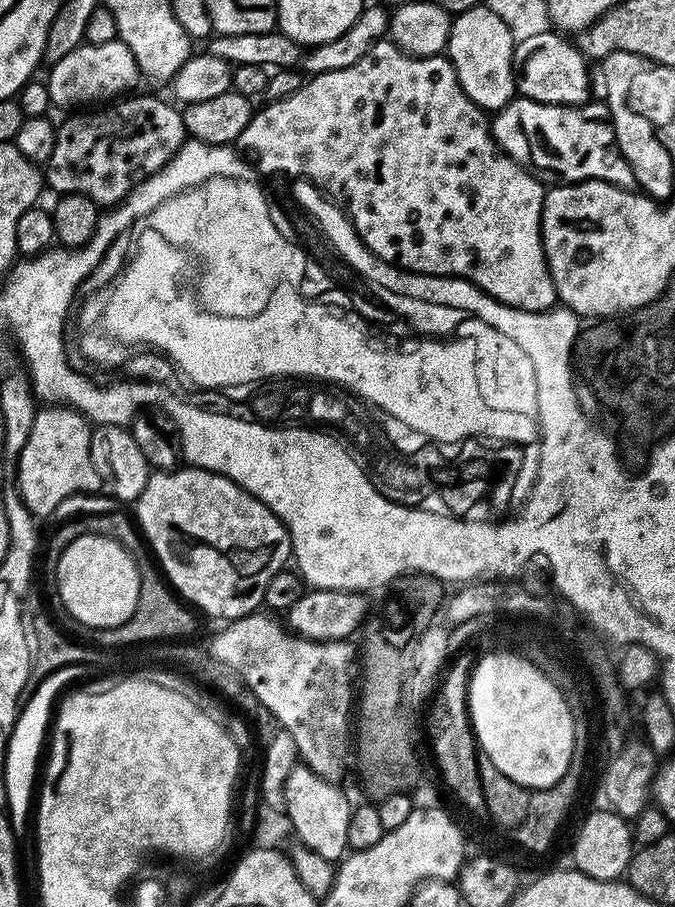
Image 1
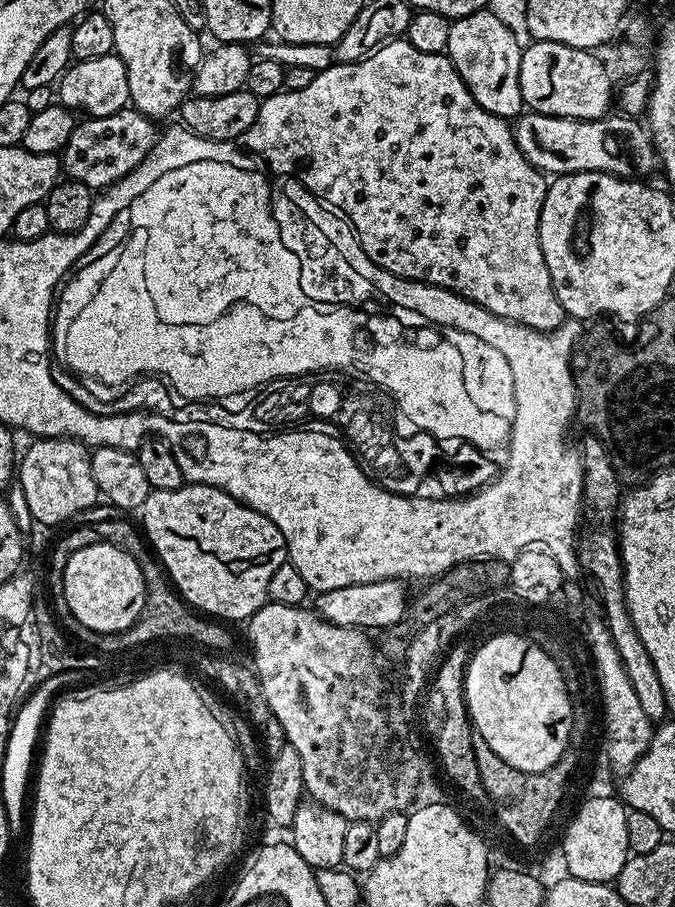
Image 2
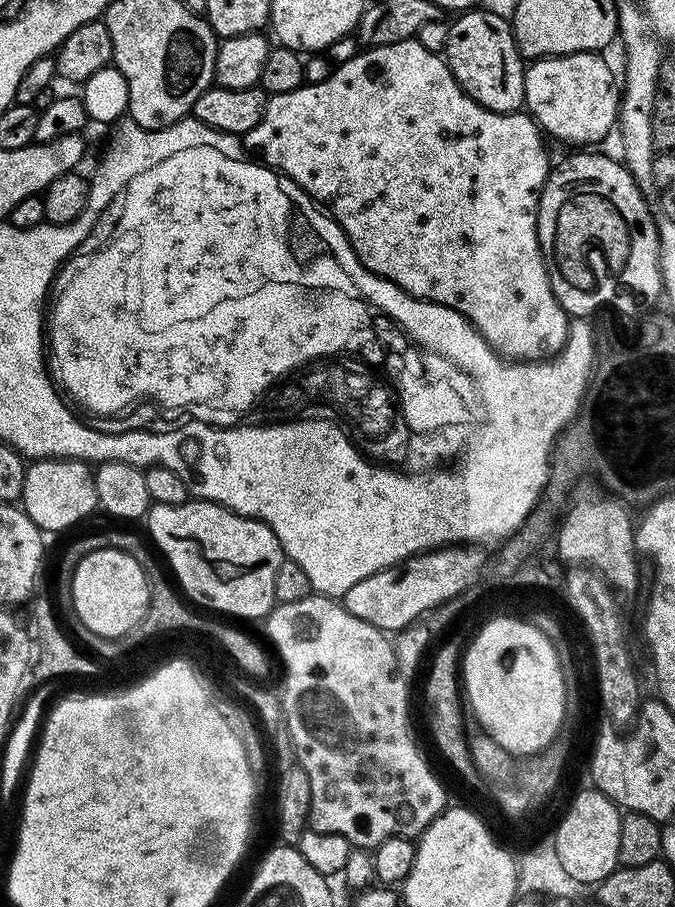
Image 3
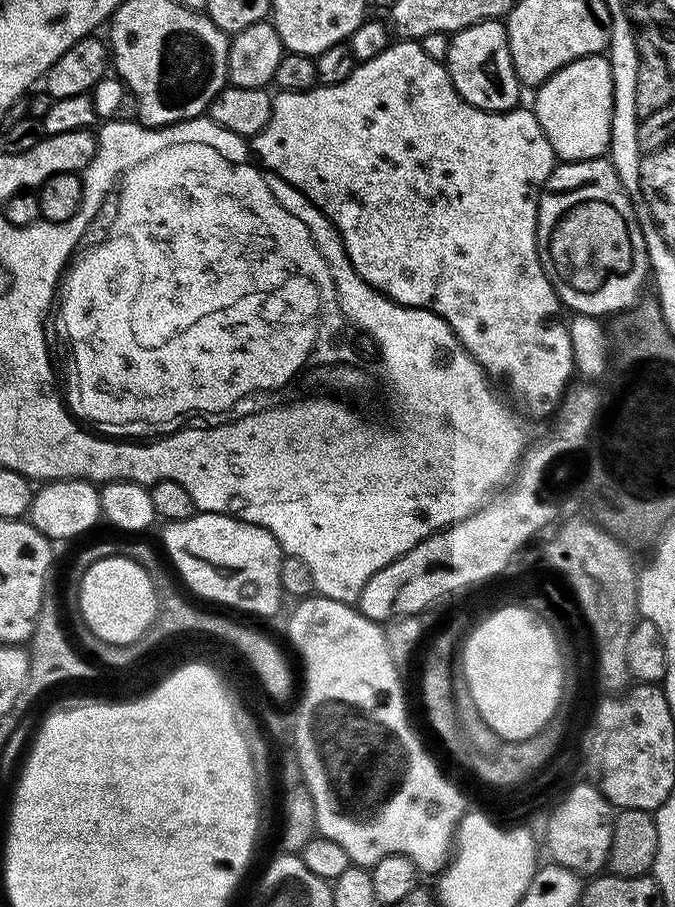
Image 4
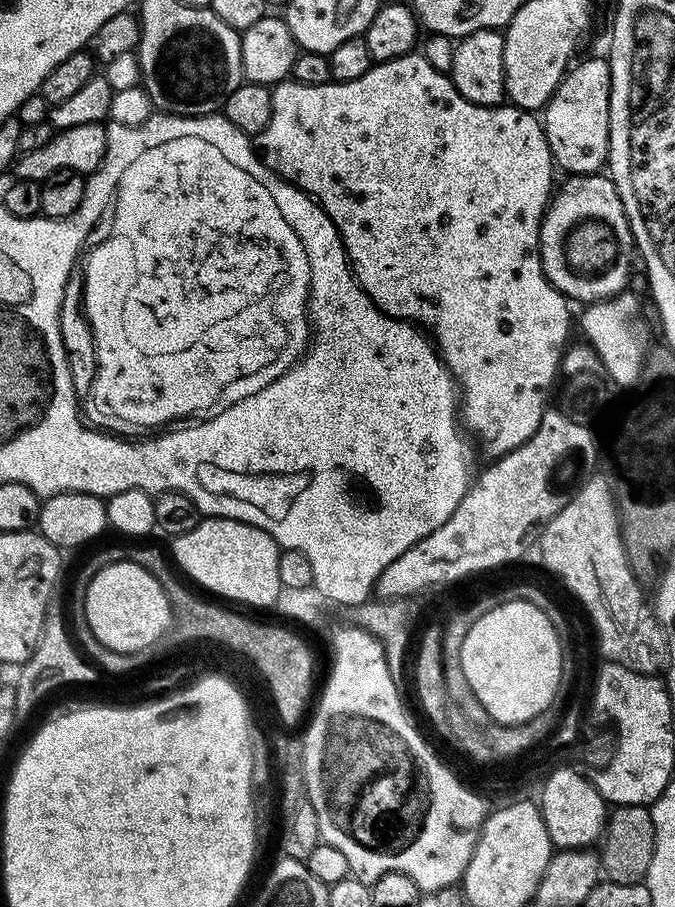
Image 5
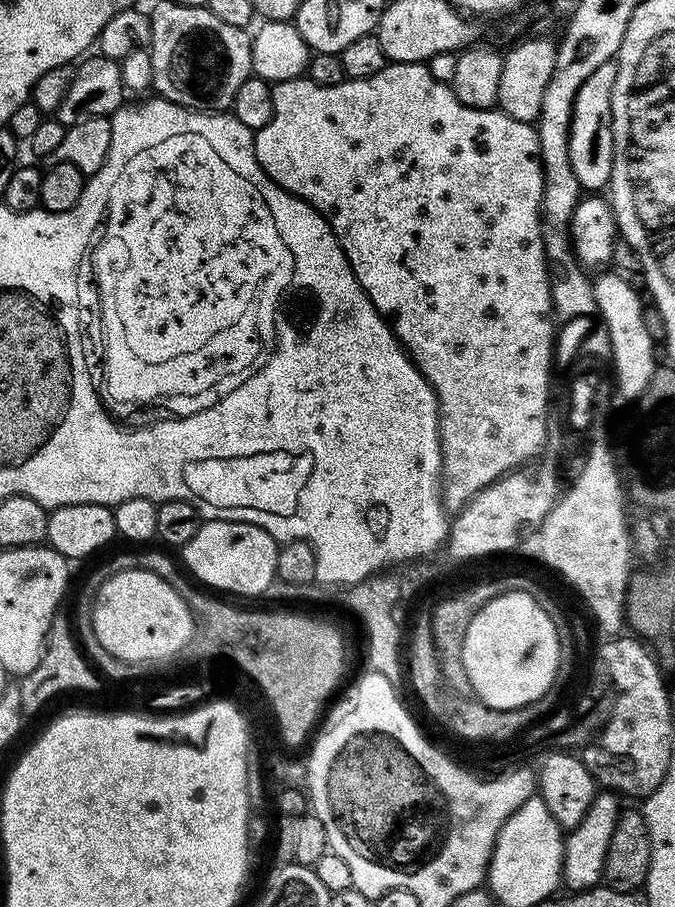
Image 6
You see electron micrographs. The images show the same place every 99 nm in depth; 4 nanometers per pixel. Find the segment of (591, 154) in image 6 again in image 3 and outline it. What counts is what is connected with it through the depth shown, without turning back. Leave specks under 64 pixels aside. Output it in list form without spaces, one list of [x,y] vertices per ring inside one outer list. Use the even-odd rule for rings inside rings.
[[[575,52],[569,56],[545,56],[525,67],[524,102],[527,111],[549,137],[552,135],[568,144],[576,144],[572,146],[596,146],[599,140],[607,138],[611,128],[613,131],[617,127],[622,92],[618,87],[617,73],[616,76],[612,73],[611,66],[602,57],[595,52]]]

